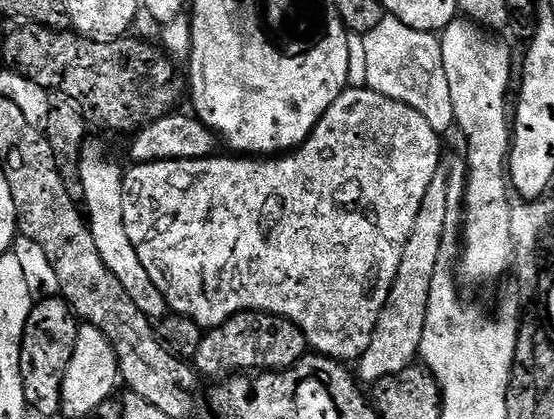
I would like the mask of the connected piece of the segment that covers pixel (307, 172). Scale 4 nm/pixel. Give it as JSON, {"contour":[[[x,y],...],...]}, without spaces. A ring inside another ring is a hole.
{"contour":[[[348,88],[341,96],[337,96],[337,100],[333,100],[333,104],[329,104],[310,136],[300,146],[282,156],[212,156],[197,160],[165,160],[132,165],[132,170],[128,169],[123,176],[125,232],[129,232],[129,240],[139,244],[137,256],[141,256],[145,272],[149,272],[149,280],[157,284],[174,313],[191,318],[204,328],[220,326],[222,322],[228,322],[234,314],[244,312],[275,314],[278,318],[297,324],[314,353],[351,364],[363,357],[373,340],[379,314],[391,295],[397,268],[401,268],[405,244],[413,232],[417,212],[421,212],[421,200],[425,200],[425,192],[429,192],[433,176],[440,173],[439,141],[441,135],[433,132],[433,124],[429,124],[429,120],[425,120],[425,116],[421,116],[417,108],[409,108],[409,104],[401,104],[389,96],[381,96],[376,90]],[[143,242],[171,242],[171,258],[167,258],[165,247],[145,246]]]}

